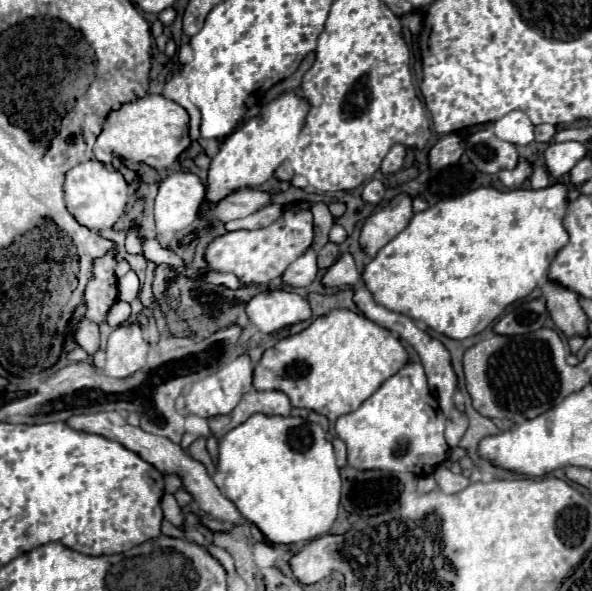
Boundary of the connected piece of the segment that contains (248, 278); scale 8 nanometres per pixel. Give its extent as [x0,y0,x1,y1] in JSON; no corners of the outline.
[206,211,312,285]

